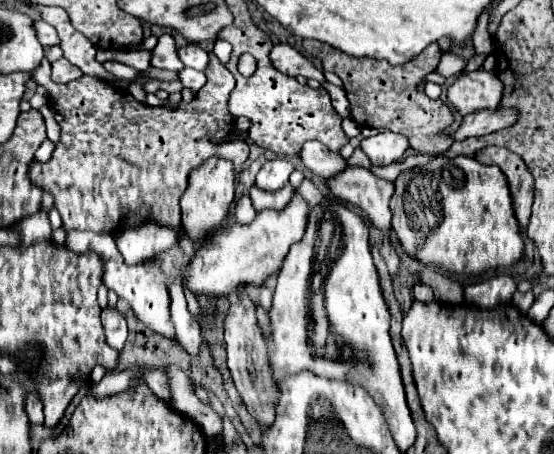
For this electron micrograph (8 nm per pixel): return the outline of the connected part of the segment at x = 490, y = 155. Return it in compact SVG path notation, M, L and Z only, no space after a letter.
M506 148L478 150L476 160L484 162L484 164L496 164L506 174L510 194L512 194L514 214L516 214L516 220L520 220L518 222L520 232L524 234L530 212L532 212L532 198L534 198L534 180L532 180L532 174L528 172L524 160Z

